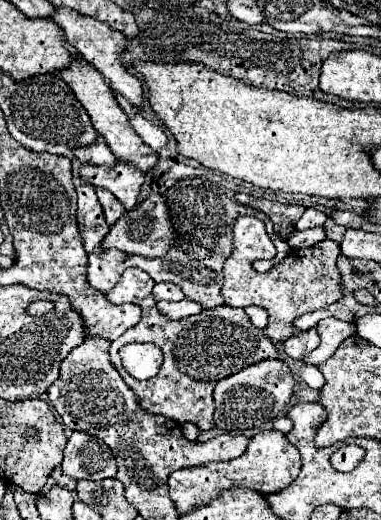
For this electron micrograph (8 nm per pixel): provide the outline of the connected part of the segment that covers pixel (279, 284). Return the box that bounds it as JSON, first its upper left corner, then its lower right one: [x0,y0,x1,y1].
[221,215,343,343]

